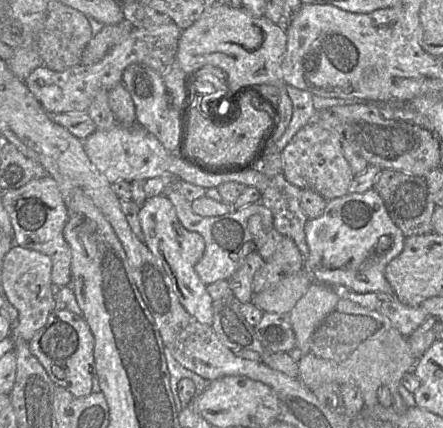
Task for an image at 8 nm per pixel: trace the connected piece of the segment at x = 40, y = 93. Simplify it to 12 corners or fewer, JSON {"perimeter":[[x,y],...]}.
{"perimeter":[[174,22],[134,28],[99,62],[25,84],[51,115],[85,112],[131,64],[163,76],[176,62]]}

